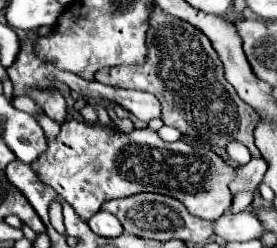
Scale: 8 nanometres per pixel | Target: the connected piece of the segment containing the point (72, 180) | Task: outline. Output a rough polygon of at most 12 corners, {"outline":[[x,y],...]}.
{"outline":[[66,120],[32,168],[84,222],[106,200],[232,206],[212,150]]}

